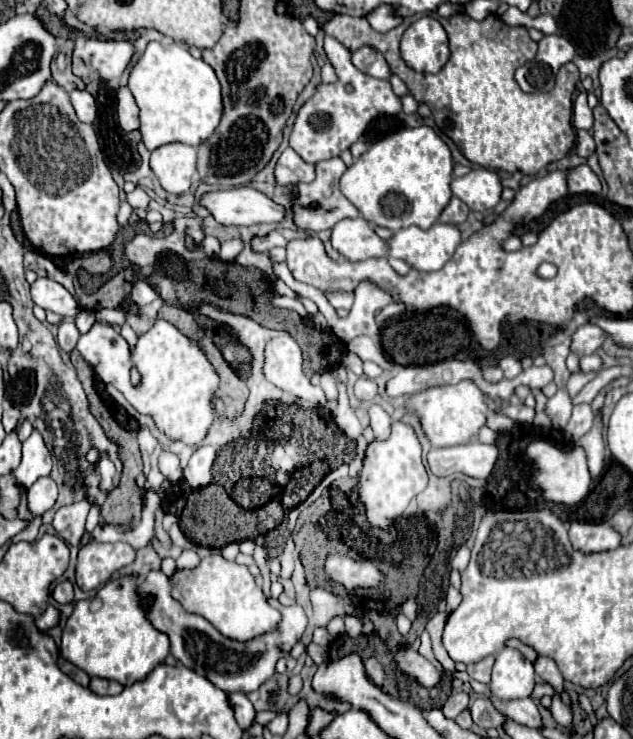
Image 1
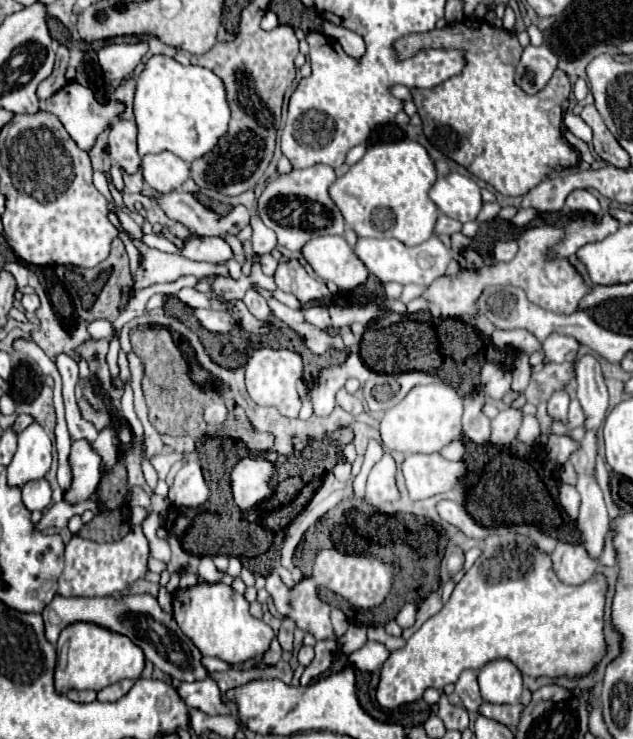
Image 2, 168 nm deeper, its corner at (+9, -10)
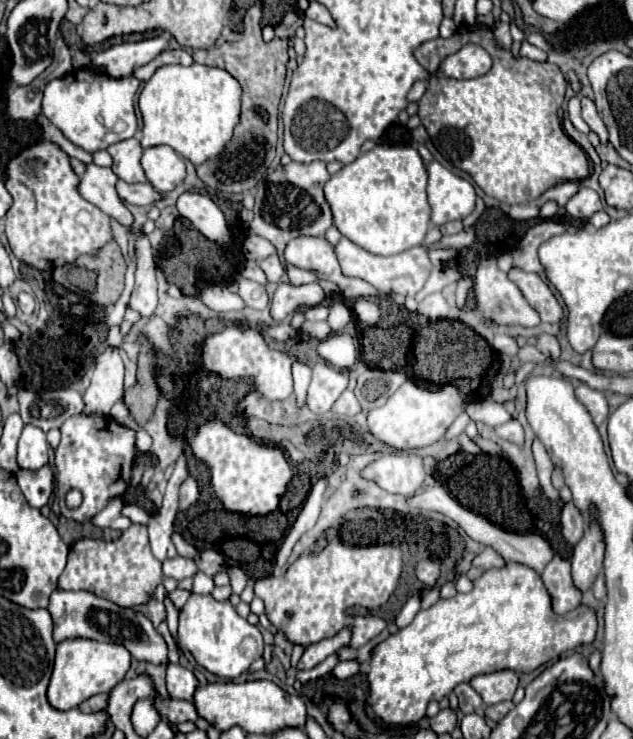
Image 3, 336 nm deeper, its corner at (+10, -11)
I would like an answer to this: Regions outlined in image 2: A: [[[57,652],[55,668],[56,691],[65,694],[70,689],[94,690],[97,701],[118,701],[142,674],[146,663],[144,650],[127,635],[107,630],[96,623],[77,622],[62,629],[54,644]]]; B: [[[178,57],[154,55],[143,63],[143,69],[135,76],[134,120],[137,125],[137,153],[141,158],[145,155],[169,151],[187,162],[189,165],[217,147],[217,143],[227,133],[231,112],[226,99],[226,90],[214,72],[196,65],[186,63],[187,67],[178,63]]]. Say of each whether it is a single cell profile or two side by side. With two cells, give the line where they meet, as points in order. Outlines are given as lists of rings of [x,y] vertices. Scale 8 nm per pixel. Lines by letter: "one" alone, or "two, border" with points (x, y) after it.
A: two, border (132, 682), (124, 678), (104, 686), (97, 692)
B: one

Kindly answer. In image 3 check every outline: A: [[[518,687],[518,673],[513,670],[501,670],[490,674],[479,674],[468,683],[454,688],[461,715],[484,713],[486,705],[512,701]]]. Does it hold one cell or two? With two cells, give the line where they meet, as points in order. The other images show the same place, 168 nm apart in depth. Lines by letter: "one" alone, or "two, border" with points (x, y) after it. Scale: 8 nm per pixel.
A: two, border (467, 683), (474, 689), (485, 705)

